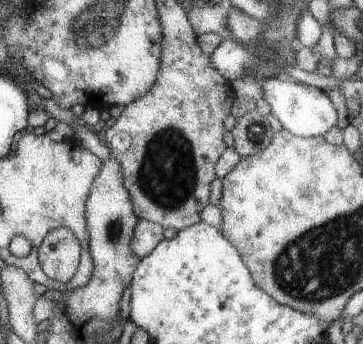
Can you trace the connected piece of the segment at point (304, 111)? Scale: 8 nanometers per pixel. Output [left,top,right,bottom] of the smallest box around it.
[258,76,337,137]

